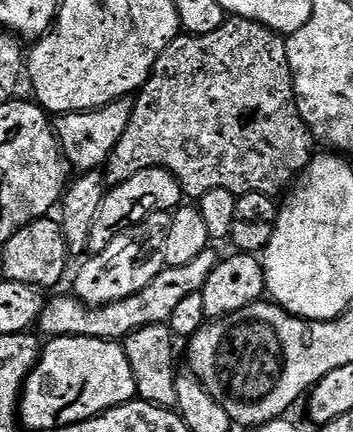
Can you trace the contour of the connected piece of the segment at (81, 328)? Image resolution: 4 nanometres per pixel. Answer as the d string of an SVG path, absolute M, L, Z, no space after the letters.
M213 250L199 254L187 266L164 268L150 284L143 286L135 294L110 304L90 306L77 299L76 295L57 296L46 299L45 308L41 312L39 328L46 332L46 337L54 336L94 336L100 340L124 341L135 330L152 324L163 324L169 321L175 306L189 294L200 292L205 287L211 270L215 270L219 256Z

